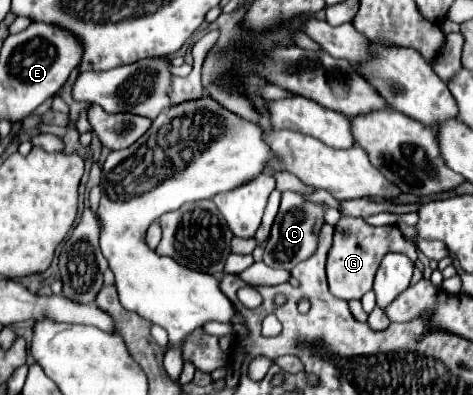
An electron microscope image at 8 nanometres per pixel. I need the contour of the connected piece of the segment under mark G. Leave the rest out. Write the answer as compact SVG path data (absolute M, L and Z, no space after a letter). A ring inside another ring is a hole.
M340 218L326 264L330 292L342 300L362 298L368 290L372 290L380 260L388 252L406 252L410 260L418 258L416 248L402 236L396 226L370 226L362 218Z

